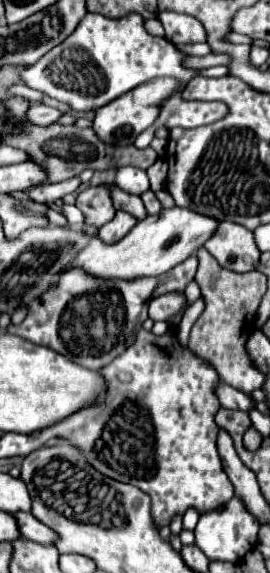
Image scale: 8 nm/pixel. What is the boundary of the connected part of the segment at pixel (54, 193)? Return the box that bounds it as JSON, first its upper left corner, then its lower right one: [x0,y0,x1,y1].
[28,176,82,204]

